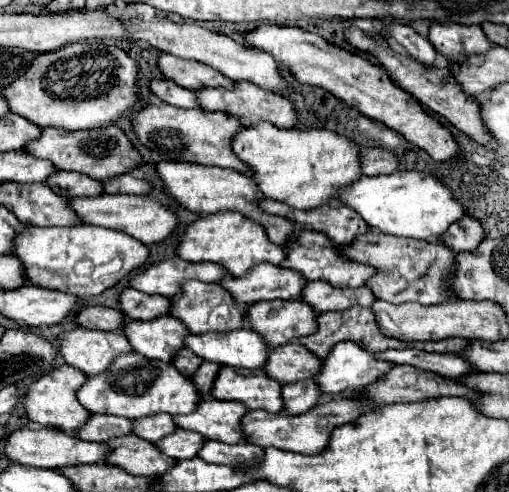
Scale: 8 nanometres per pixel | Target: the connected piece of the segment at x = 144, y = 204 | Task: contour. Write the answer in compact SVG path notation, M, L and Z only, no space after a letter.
M106 193L96 197L74 197L70 199L68 205L84 221L84 225L116 229L142 241L144 245L162 241L176 229L176 215L170 209L158 205L148 195L108 195Z

